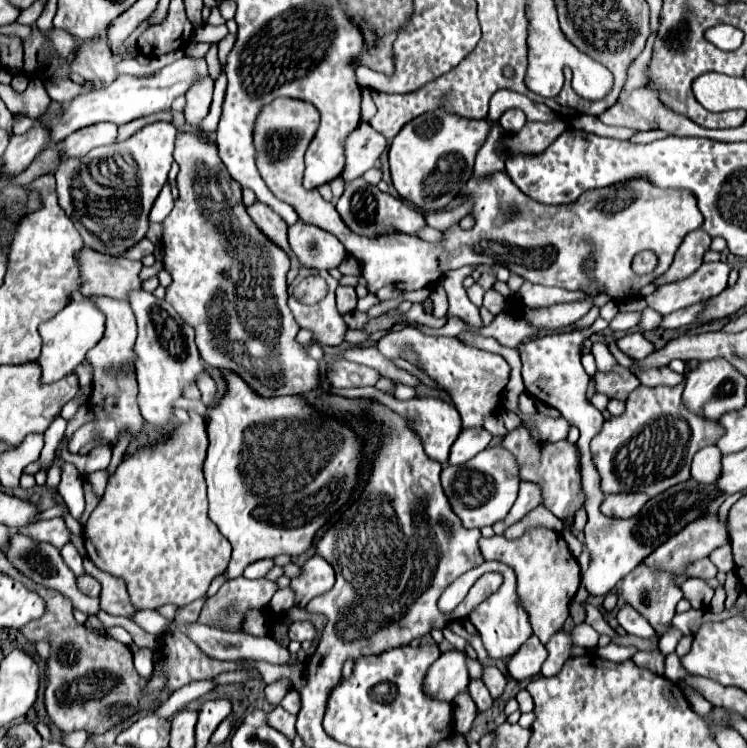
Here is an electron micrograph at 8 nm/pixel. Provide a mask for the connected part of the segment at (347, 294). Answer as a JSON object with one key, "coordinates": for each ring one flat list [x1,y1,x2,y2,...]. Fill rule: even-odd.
{"coordinates":[[339,286,337,288,337,310,339,314,353,312,357,306,357,294,353,286]]}

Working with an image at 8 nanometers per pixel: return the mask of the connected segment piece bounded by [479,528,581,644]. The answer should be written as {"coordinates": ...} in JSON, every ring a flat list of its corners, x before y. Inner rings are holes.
{"coordinates":[[531,528,517,540,507,540,503,536,481,538,479,548,485,560,499,560,513,568,517,576,517,596,523,608,527,608,533,634,545,644,563,628,563,622,569,616,569,602,581,582,579,564,569,552,563,536,549,528]]}

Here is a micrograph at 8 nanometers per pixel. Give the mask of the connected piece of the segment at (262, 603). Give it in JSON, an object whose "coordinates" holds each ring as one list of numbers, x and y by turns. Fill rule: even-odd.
{"coordinates":[[235,578,227,580,219,592,213,598,207,598,199,622,209,624,211,620,217,620,225,630,241,630,241,624,245,620,245,610,249,608,265,608,275,594,275,582,269,580,247,580,247,578],[221,608,223,610,221,616]]}

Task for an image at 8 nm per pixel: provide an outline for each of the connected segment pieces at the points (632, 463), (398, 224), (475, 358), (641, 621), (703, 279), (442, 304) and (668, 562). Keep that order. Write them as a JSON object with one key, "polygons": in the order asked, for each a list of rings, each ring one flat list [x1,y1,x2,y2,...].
{"polygons":[[[683,384,677,386,659,386,647,388,639,386,627,400,627,410,621,416,613,416,601,428,601,432,591,440,591,454,601,474,601,490,603,494,615,492,645,492,649,496,657,496,667,488,685,482,691,478,689,464,697,450,715,444,715,440,723,434,719,422,709,422,705,418,697,418,691,414,681,400]],[[355,178,345,186,345,192,335,208,343,218,343,222,347,224,347,228,351,228,351,232,365,238,375,238,389,232,419,236,419,232,427,226,423,214,417,208,413,208,409,202,403,202,401,198,393,198,391,194,379,192,377,186,369,186,363,178]],[[423,334,423,338,427,338,423,342,427,342,429,346,413,346,415,352,419,354,419,362,423,370,441,388,445,388,451,394,455,407,463,420,463,428,481,426,485,414,493,414,495,410,499,410,501,394,509,380,511,366,499,354,491,354,475,346,469,346,461,342,459,338,427,336,427,334]],[[625,604,619,608,619,624,627,630,627,634,639,636,639,638,651,638,655,632,647,618,643,618,633,606]],[[723,262,703,264,691,278,663,284,657,292,645,296,645,300,649,308,665,316,721,294,727,288,727,276,729,266]],[[437,282,437,284,433,284,433,286,429,286,429,298,433,300,433,306,435,306,435,310,433,310,433,314,437,316,437,318,443,318,445,314,447,314,447,292,445,292,445,288]],[[703,514,703,516,695,518,695,522,689,522,675,536,671,536,657,550,653,550,645,560,647,560,647,566,663,568,663,570,669,570,669,572,679,572,679,570,683,570,683,566,687,566,695,558,705,558,715,548,719,548,727,542,729,542,729,524,727,524,727,520,721,520,719,514]]]}

